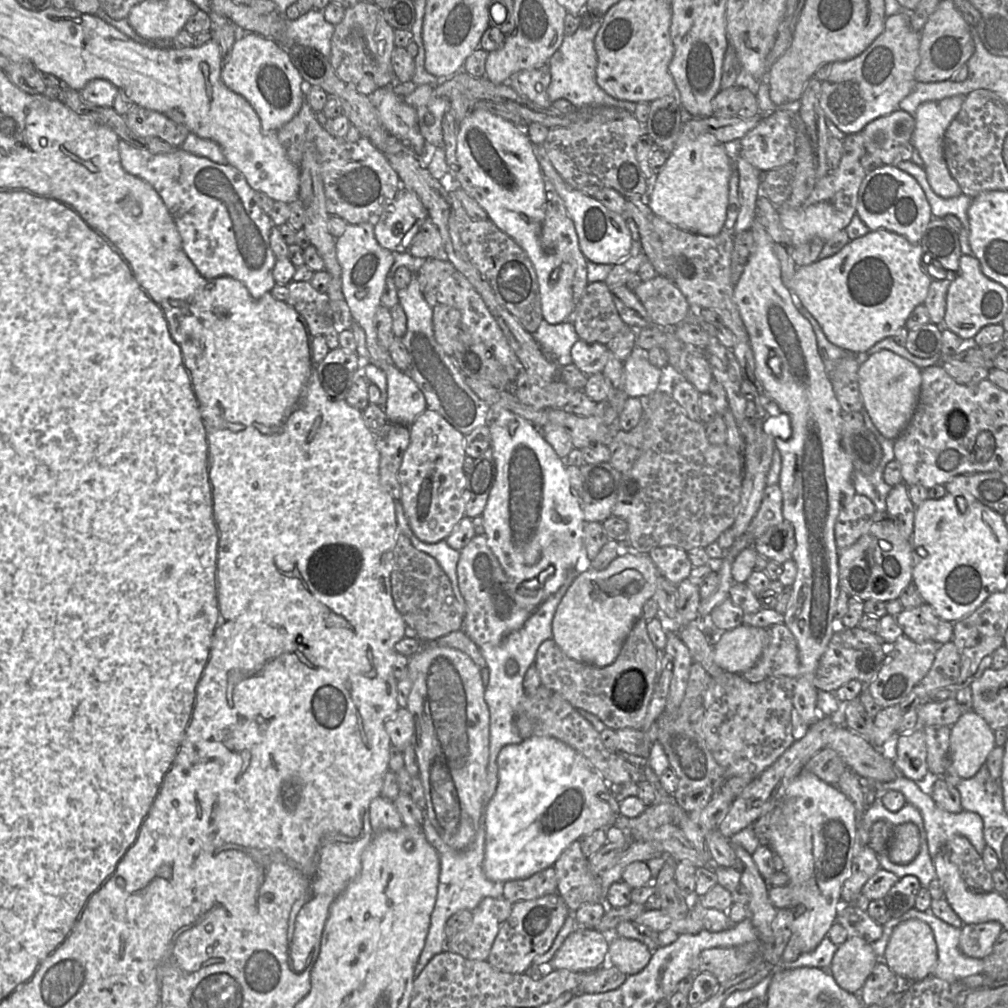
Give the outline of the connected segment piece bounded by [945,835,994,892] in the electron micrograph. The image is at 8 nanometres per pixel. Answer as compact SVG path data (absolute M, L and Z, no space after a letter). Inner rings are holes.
M962 835L952 836L945 845L950 861L957 866L967 886L976 892L994 890L992 874L986 869L981 855Z

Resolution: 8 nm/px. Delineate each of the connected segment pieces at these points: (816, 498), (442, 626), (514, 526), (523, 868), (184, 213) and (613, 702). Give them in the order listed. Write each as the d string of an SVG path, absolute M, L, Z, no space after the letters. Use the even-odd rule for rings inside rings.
M757 218L750 231L754 244L740 279L734 286L733 299L749 335L757 378L767 396L776 403L782 413L789 416L792 428L789 439L775 438L774 442L781 455L778 485L782 492L782 514L795 530L796 547L792 558L797 566L797 574L792 585L792 595L784 613L784 623L794 635L798 647L800 668L793 696L793 725L801 734L821 717L817 710L818 689L814 685L814 677L820 659L838 627L834 624L837 597L840 591L838 550L834 528L841 509L856 494L852 482L854 467L842 446L842 410L819 355L813 328L794 305L792 293L783 284L779 260L774 252L772 241ZM773 357L779 361L779 375L774 374L768 364L768 360Z
M399 526L396 545L393 549L391 592L395 607L407 628L417 633L422 643L430 643L447 634L461 630L464 616L458 609L458 601L452 584L439 563L432 556L417 550Z
M506 409L493 411L488 425L496 464L496 478L481 515L487 543L507 577L518 587L524 581L537 578L548 567L553 567L553 573L548 576L535 595L541 596L542 604L562 586L570 572L577 570L581 565L586 565L584 545L586 522L581 499L571 492L564 460L544 439L539 428Z
M533 736L524 739L519 744L510 744L504 746L497 757L498 784L496 791L485 809L485 852L483 861L483 870L486 877L496 883L503 884L510 880L521 880L529 878L537 872L545 870L554 865L561 853L575 840L582 836L592 833L596 829L606 829L609 826L616 826L623 831L651 831L661 825L672 822L672 809L669 804L651 804L637 817L628 818L625 816L616 816L610 809L606 800L601 798L604 793L609 793L608 782L600 775L594 765L578 751L563 743L562 741L549 736Z
M119 140L118 149L124 170L147 182L163 201L179 232L184 253L201 276L207 279L230 277L238 280L255 299L270 294L276 283L272 273L276 257L270 246L273 223L257 204L255 191L239 170L230 164L215 163L182 148L167 154L154 154Z
M642 617L636 621L616 660L605 667L575 661L566 656L553 639L545 640L534 661L541 685L560 694L574 708L595 715L610 729L642 729L654 690L658 661L658 650L648 635L646 622Z

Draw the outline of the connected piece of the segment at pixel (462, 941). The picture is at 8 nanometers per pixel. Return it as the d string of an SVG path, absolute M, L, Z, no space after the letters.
M503 896L484 898L472 911L471 923L446 942L446 950L469 960L487 961L503 922L513 904Z

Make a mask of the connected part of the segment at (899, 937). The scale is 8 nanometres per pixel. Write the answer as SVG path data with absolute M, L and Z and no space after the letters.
M909 919L893 930L883 961L901 980L920 981L932 975L937 959L937 945L930 926Z

